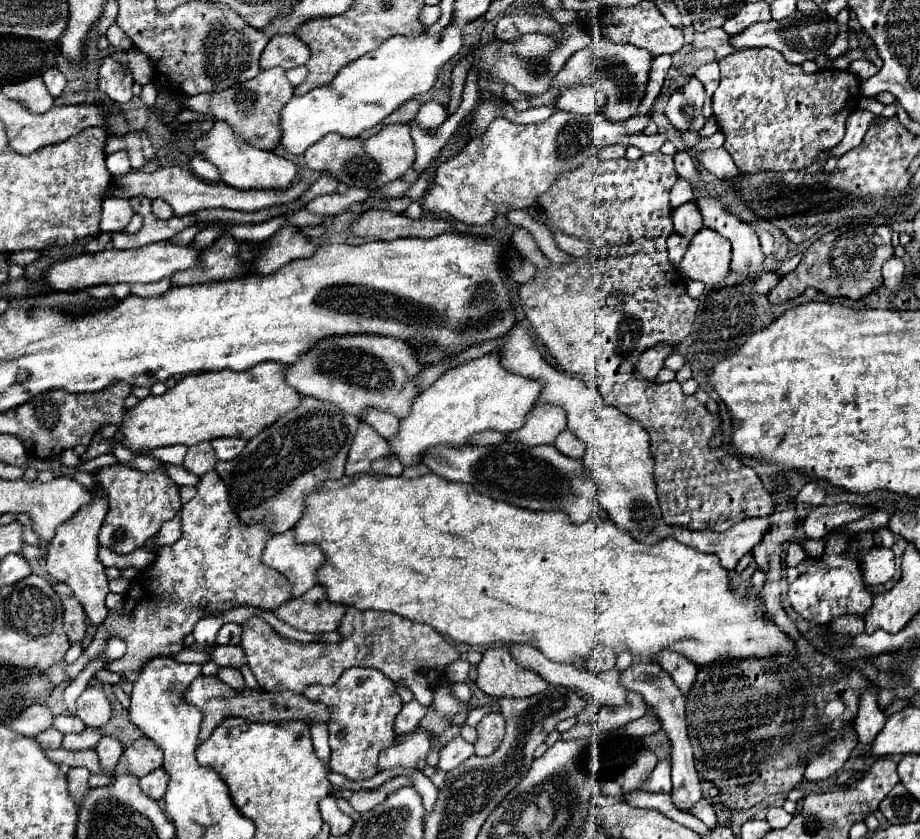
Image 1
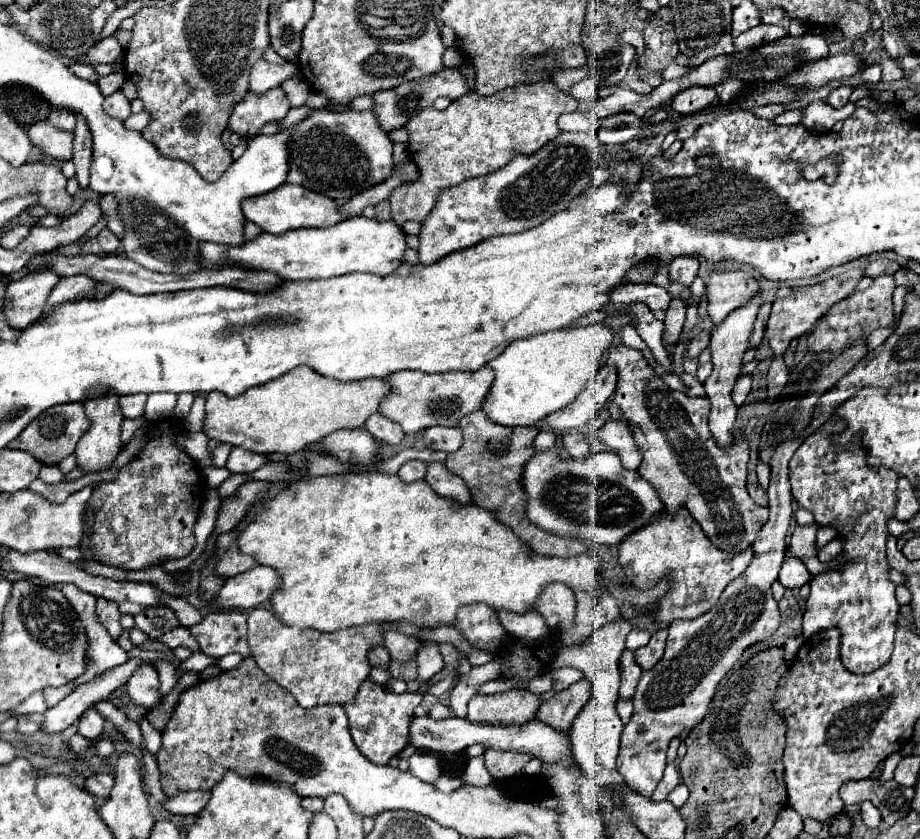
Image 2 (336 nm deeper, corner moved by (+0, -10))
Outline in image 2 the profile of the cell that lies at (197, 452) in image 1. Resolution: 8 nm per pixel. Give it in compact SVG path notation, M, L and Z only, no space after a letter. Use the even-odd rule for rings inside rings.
M221 444L221 446L217 446L217 448L213 450L213 454L211 454L213 466L217 466L217 468L223 468L223 466L225 466L225 460L227 460L227 456L229 456L229 452L231 452L231 446L227 446L227 444Z

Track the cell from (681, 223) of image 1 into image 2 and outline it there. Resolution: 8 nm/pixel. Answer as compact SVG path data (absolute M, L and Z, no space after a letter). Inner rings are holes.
M695 256L675 258L669 264L669 280L675 280L683 286L689 286L693 282L693 278L697 276L697 270L699 270L699 260Z

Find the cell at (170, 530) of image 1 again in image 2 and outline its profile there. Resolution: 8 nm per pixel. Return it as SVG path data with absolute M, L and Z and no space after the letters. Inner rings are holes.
M213 612L199 624L189 628L191 636L199 642L201 652L221 658L227 654L241 654L251 658L247 644L247 614L243 612Z

